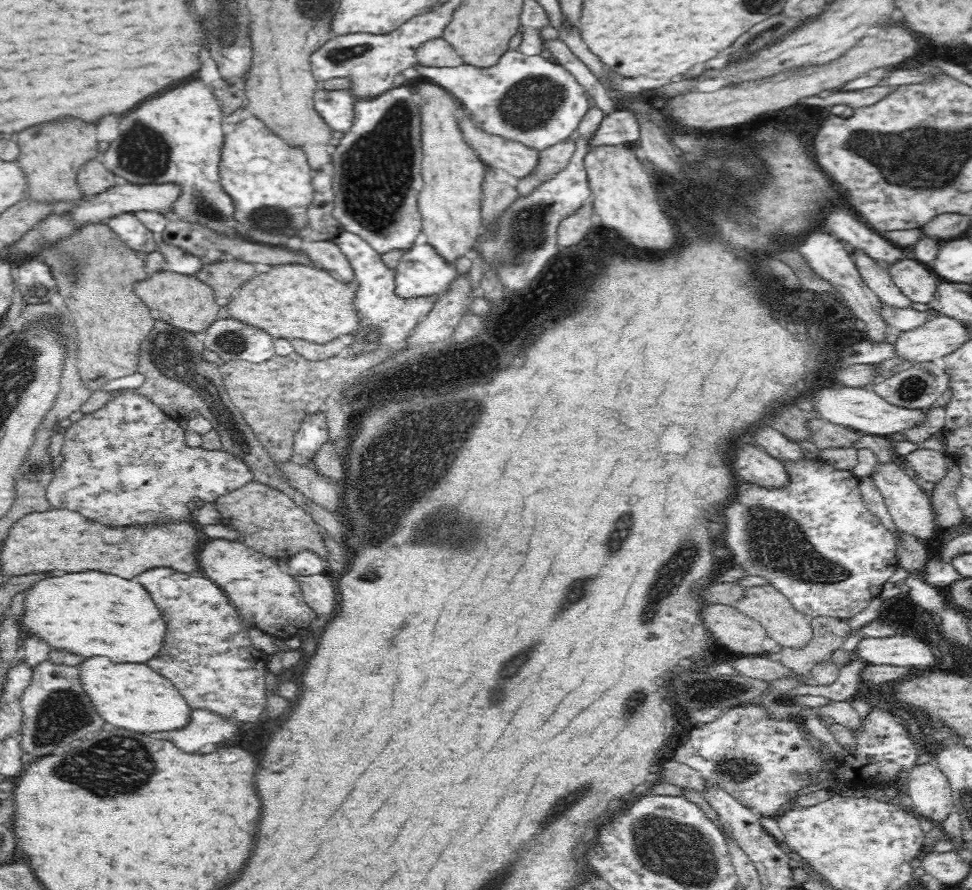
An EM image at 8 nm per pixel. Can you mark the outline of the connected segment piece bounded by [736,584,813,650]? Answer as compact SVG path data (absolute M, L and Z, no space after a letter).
M772 584L756 585L747 588L746 594L737 601L736 608L746 616L752 618L767 632L767 636L775 640L783 648L800 650L812 639L811 618L796 610L792 603Z

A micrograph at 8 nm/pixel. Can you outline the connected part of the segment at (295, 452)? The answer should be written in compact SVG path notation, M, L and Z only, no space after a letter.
M324 411L311 413L306 416L298 432L295 432L291 444L292 457L301 466L312 467L314 456L328 442L329 426L326 416Z

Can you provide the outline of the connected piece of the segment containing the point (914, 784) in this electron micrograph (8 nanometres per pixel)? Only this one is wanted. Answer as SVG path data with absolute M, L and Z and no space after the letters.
M921 764L903 774L899 782L905 789L915 813L940 825L955 812L951 788L946 777L934 765Z

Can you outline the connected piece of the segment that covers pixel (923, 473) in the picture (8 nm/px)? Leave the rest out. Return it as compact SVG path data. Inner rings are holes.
M918 449L905 456L907 464L918 475L919 482L936 484L946 476L945 456L932 449Z

